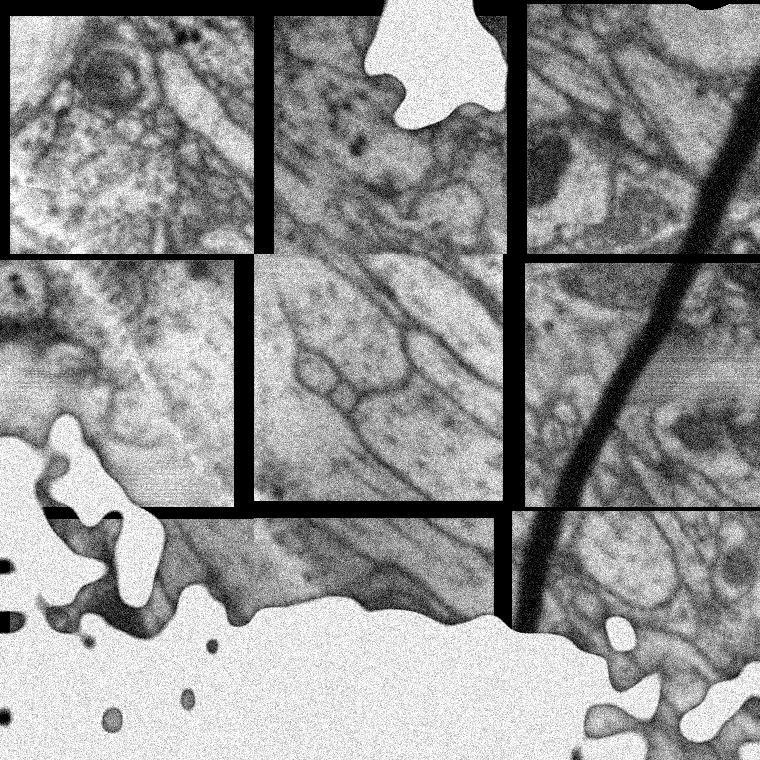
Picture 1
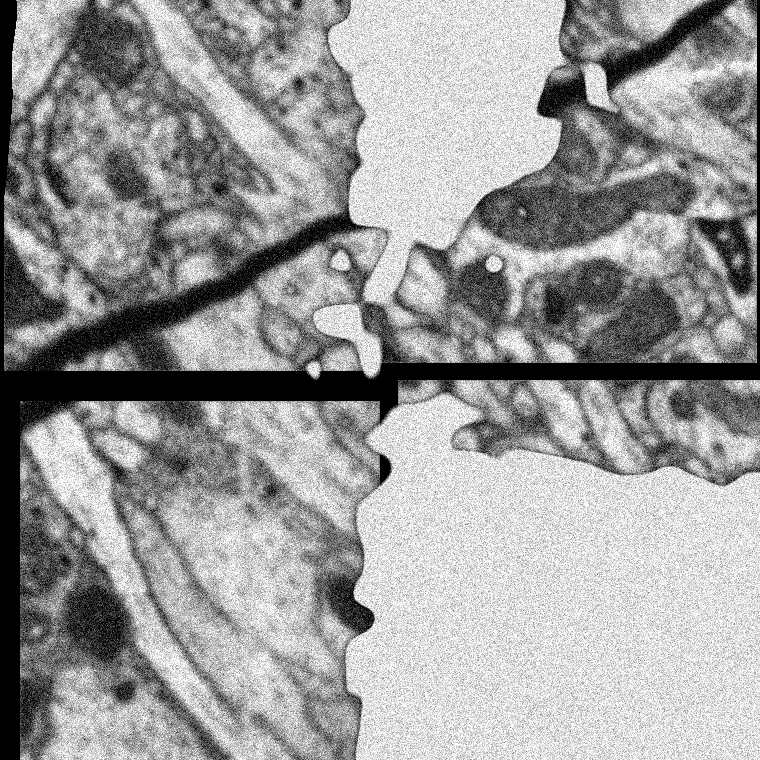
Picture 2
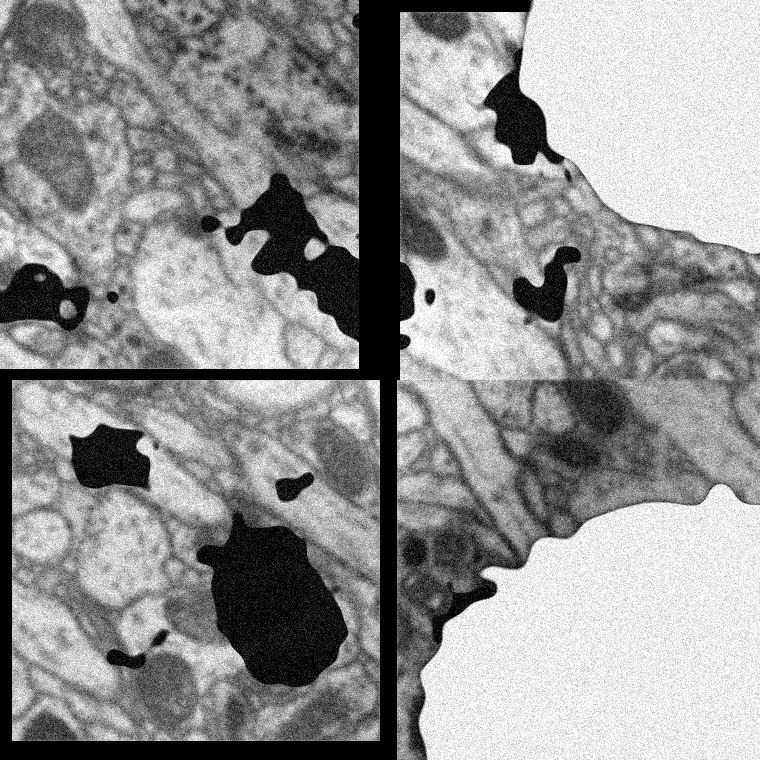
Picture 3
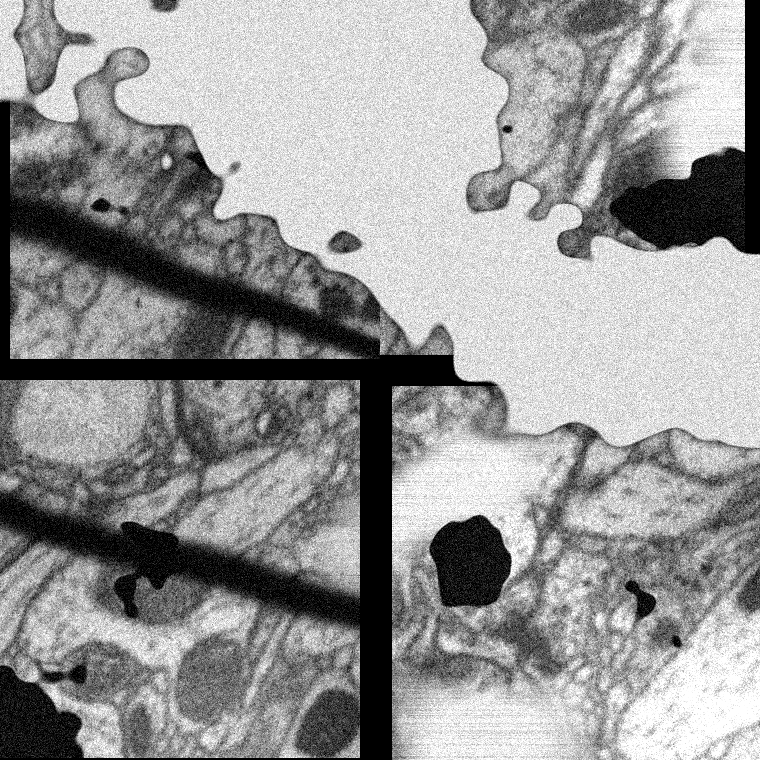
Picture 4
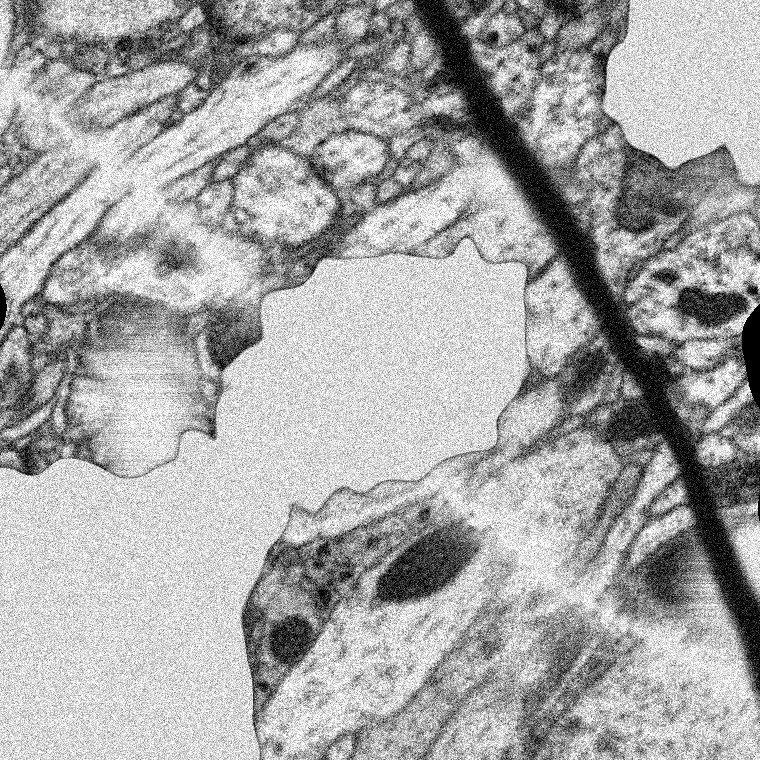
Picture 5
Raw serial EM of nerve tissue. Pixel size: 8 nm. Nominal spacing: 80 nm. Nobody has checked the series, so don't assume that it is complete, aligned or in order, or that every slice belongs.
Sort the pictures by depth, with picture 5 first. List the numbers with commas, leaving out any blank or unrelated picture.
5, 4, 3, 2, 1

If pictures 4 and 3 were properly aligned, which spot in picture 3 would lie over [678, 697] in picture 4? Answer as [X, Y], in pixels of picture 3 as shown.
[493, 328]

